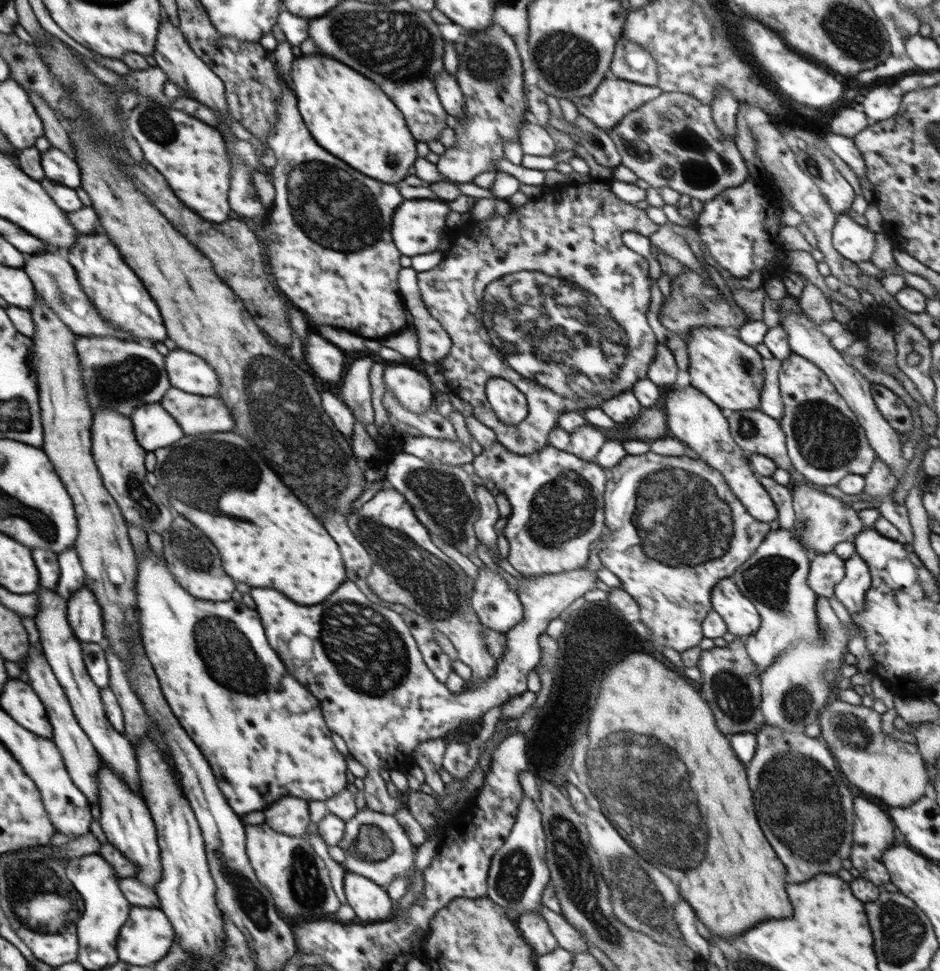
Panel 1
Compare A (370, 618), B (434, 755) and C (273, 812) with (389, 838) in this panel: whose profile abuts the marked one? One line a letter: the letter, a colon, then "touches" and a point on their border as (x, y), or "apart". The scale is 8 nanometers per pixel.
A: touches (379, 811)
B: apart
C: apart

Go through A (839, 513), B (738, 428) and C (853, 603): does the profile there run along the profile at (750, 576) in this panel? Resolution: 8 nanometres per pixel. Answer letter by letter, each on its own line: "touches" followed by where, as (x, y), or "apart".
A: touches (801, 542)
B: apart
C: apart

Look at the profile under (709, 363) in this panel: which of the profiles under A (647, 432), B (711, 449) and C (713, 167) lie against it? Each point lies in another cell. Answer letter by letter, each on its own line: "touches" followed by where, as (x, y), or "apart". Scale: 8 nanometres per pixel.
A: apart
B: touches (706, 396)
C: apart

